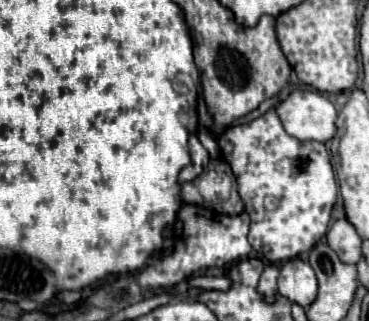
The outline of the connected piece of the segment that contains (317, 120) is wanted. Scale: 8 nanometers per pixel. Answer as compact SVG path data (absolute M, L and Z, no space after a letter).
M294 91L278 107L284 129L300 141L330 141L336 135L336 107L316 91Z

